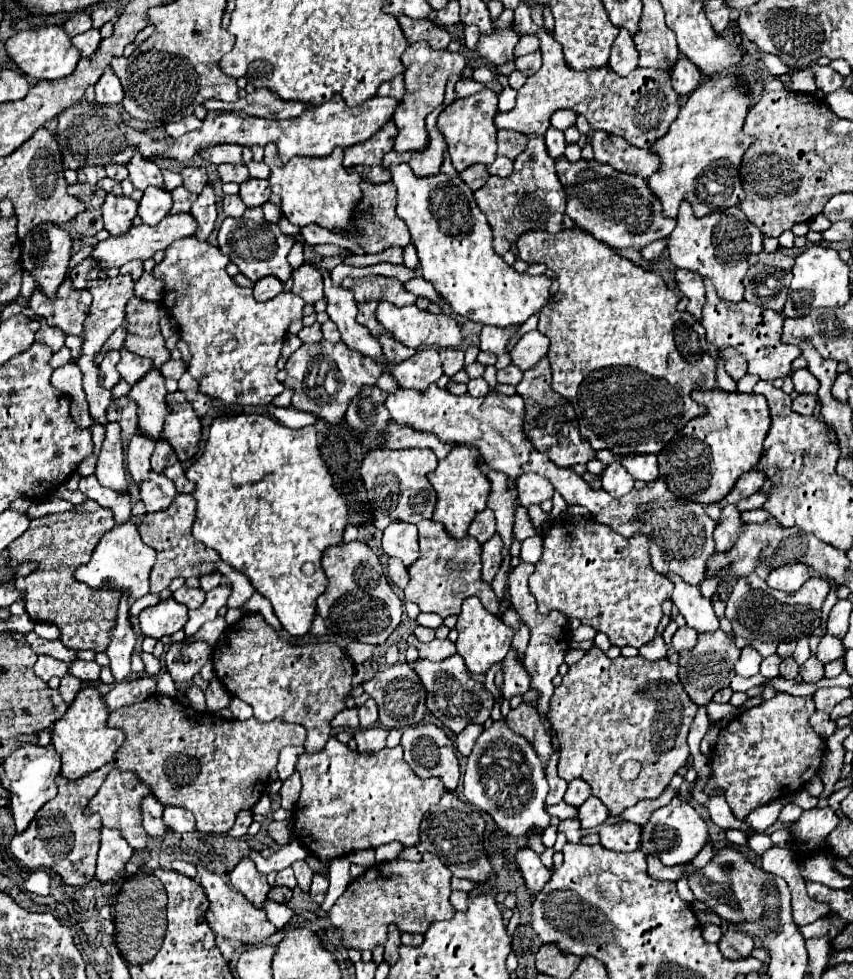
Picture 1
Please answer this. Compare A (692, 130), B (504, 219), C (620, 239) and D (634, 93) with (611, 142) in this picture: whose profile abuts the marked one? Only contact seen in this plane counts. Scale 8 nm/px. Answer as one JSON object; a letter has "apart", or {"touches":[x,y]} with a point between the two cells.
{"A":{"touches":[659,163]},"B":"apart","C":{"touches":[618,170]},"D":{"touches":[621,137]}}

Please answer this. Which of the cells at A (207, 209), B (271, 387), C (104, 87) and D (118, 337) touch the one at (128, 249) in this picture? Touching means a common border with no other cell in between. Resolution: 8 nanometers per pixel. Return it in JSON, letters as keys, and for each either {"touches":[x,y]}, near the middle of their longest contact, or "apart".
{"A":{"touches":[195,222]},"B":{"touches":[177,239]},"C":"apart","D":"apart"}

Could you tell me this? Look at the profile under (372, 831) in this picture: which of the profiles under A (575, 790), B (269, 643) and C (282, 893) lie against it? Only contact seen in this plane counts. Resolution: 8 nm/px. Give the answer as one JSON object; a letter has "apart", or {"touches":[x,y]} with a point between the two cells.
{"A":"apart","B":{"touches":[320,750]},"C":"apart"}

